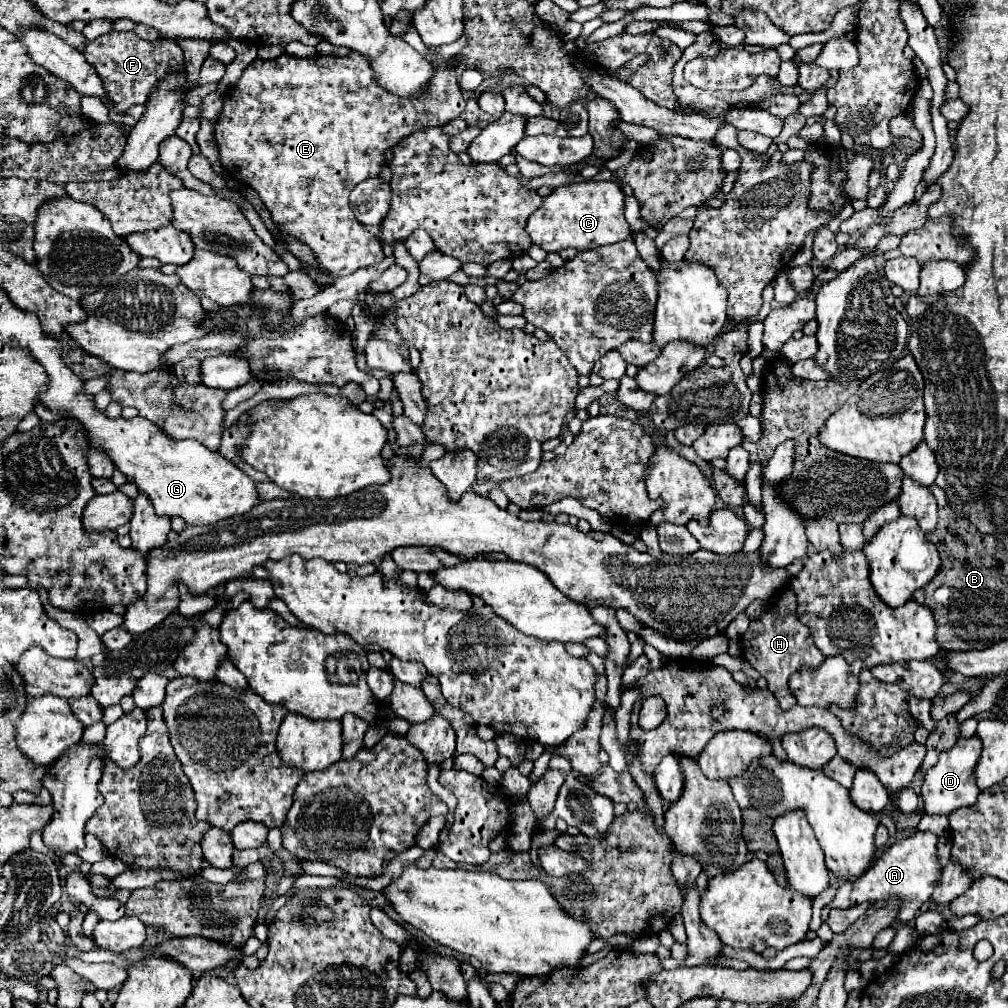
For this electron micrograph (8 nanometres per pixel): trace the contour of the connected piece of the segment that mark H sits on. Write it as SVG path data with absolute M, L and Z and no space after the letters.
M785 586L769 610L761 614L761 618L753 620L747 634L743 636L743 658L767 680L769 690L781 704L781 708L795 706L793 692L789 690L789 676L797 672L801 666L819 666L825 656L817 646L813 646L813 636L809 634L809 628L801 624L797 618L797 598L789 586Z

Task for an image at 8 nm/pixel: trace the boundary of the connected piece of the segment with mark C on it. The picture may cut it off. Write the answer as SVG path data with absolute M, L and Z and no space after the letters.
M575 182L555 188L543 198L541 206L527 220L527 234L533 244L547 252L559 252L563 248L593 250L621 242L631 236L631 228L625 220L625 194L615 182Z

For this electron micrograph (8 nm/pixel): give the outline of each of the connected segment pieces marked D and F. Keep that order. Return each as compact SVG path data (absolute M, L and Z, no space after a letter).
M975 736L959 738L951 750L941 752L939 762L925 772L923 786L921 786L921 798L925 802L927 814L949 816L953 810L957 810L961 806L971 806L977 800L981 790L975 784L973 770L977 766L979 756L981 756L981 740L977 740Z
M109 32L99 36L97 40L89 42L83 50L87 62L97 70L101 82L105 82L107 96L121 106L125 112L133 104L145 104L149 94L155 88L155 82L171 70L181 70L183 66L183 50L171 40L157 40L149 42L137 38L133 32Z

